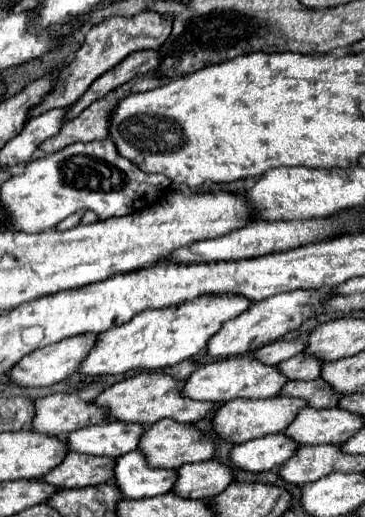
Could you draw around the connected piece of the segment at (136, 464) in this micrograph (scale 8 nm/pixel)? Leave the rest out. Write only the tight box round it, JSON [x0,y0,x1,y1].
[113,451,175,499]

